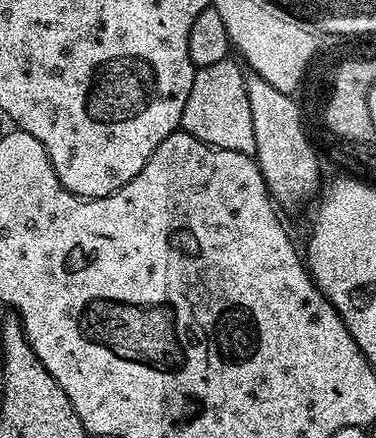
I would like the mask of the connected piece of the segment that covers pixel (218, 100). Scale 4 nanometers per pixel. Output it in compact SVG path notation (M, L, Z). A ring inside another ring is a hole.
M226 58L223 62L215 62L215 66L203 66L194 71L191 94L187 94L187 106L183 106L181 128L199 138L199 142L253 154L255 125L251 122L251 102L247 100L246 73L243 68L241 72L240 67L236 59Z

